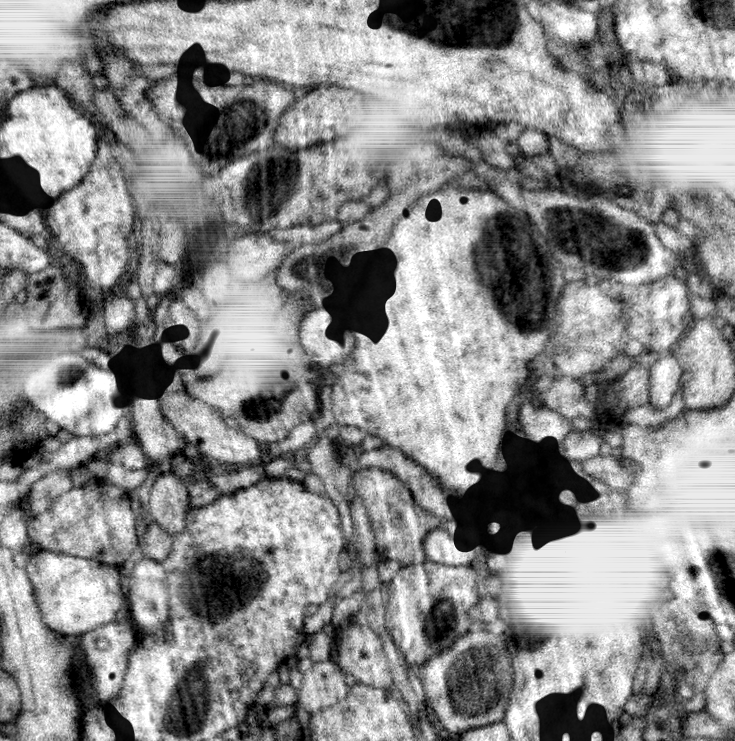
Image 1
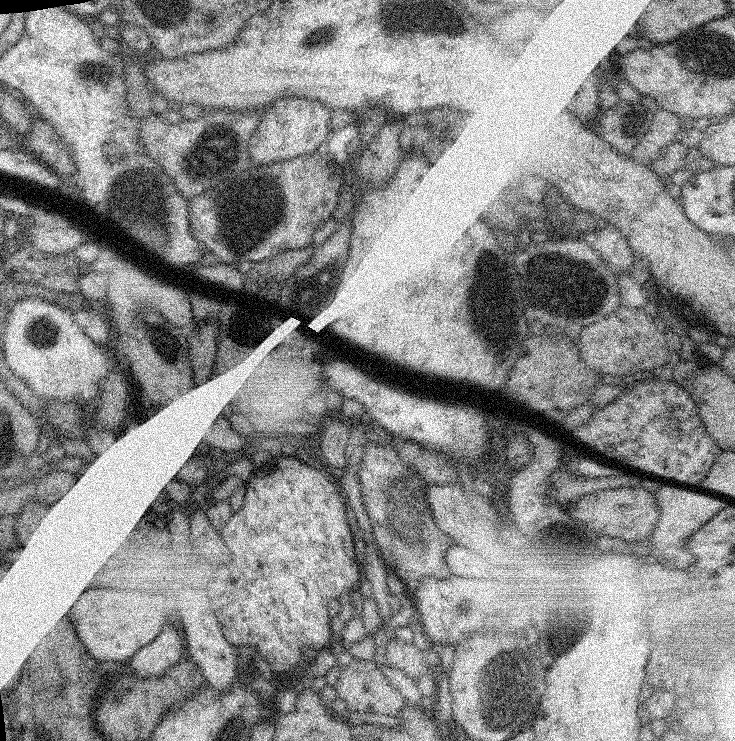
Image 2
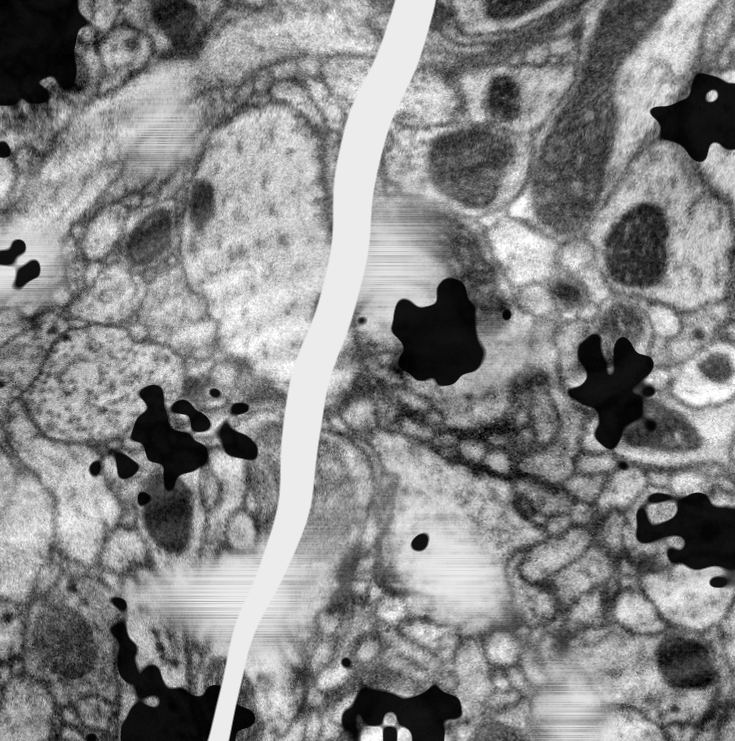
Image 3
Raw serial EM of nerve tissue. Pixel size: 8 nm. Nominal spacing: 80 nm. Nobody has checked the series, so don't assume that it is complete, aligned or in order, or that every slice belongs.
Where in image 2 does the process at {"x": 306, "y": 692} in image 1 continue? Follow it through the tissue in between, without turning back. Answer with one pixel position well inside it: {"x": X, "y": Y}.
{"x": 363, "y": 688}

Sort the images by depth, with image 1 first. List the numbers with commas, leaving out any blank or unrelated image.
1, 2, 3

